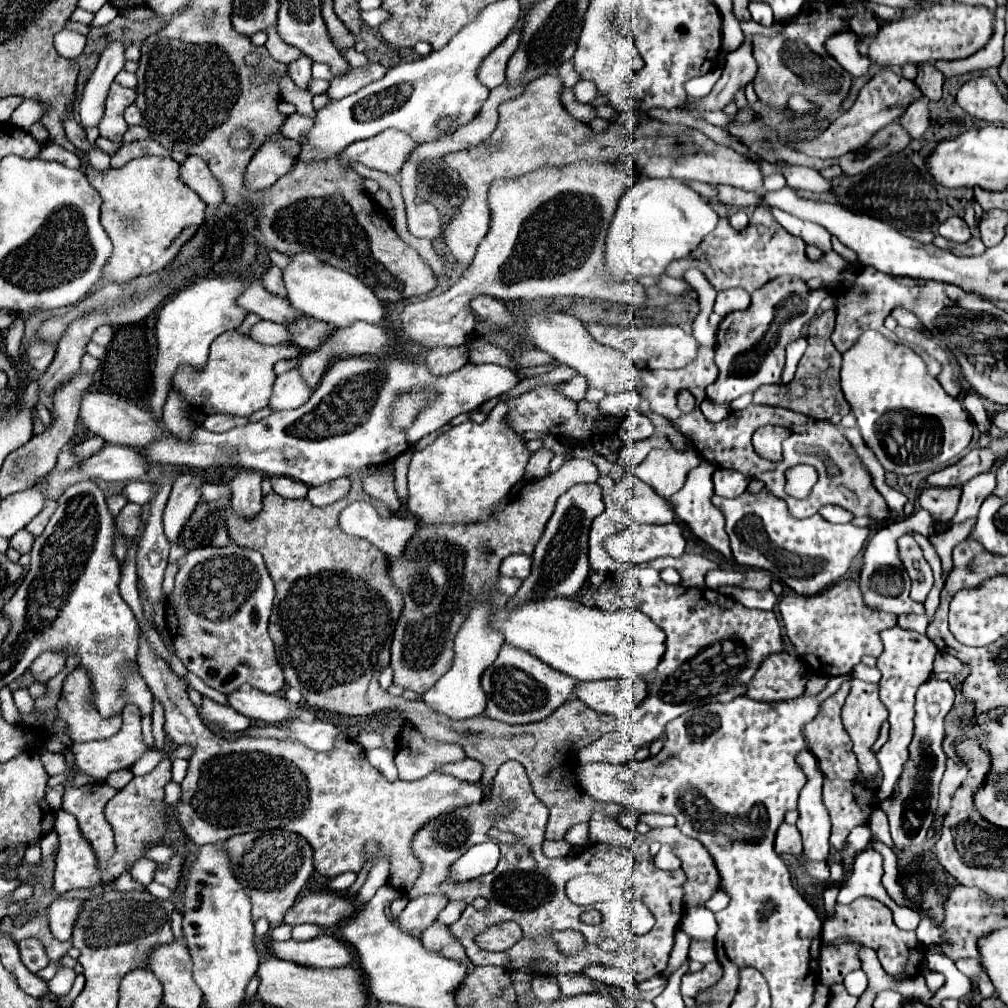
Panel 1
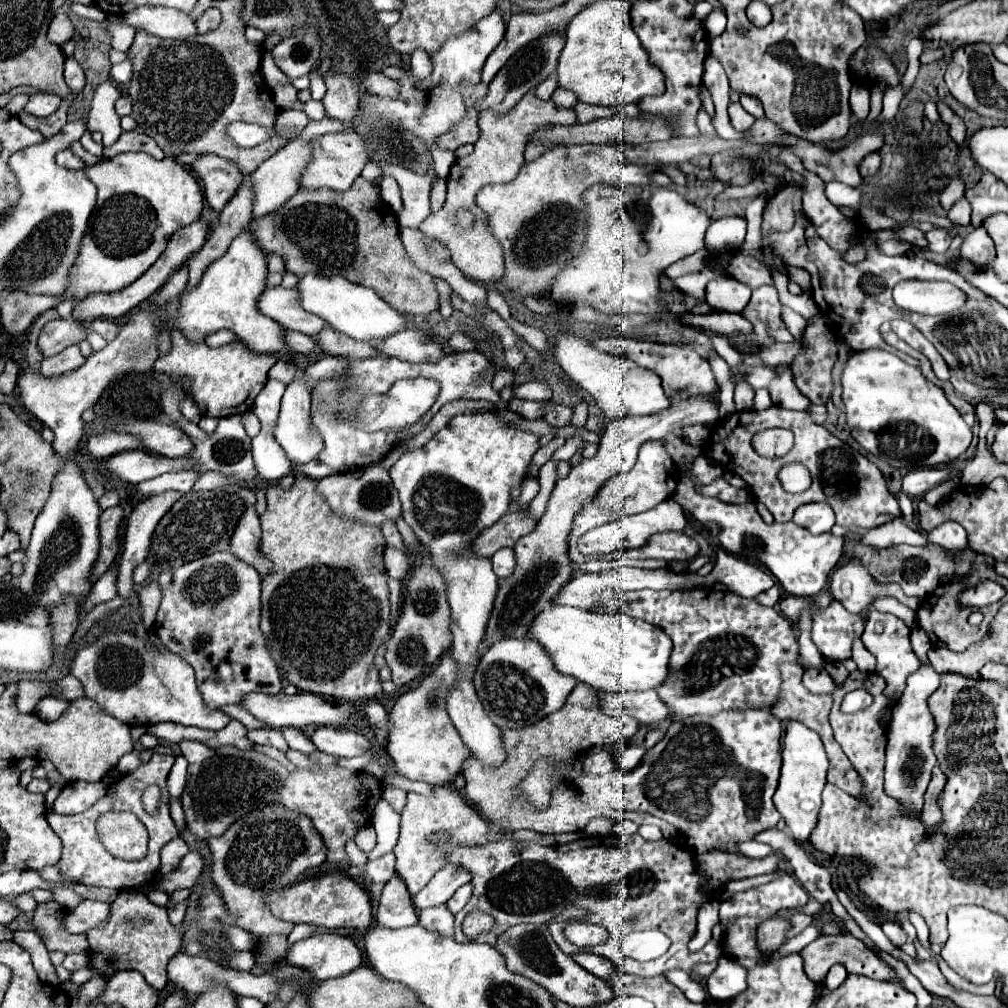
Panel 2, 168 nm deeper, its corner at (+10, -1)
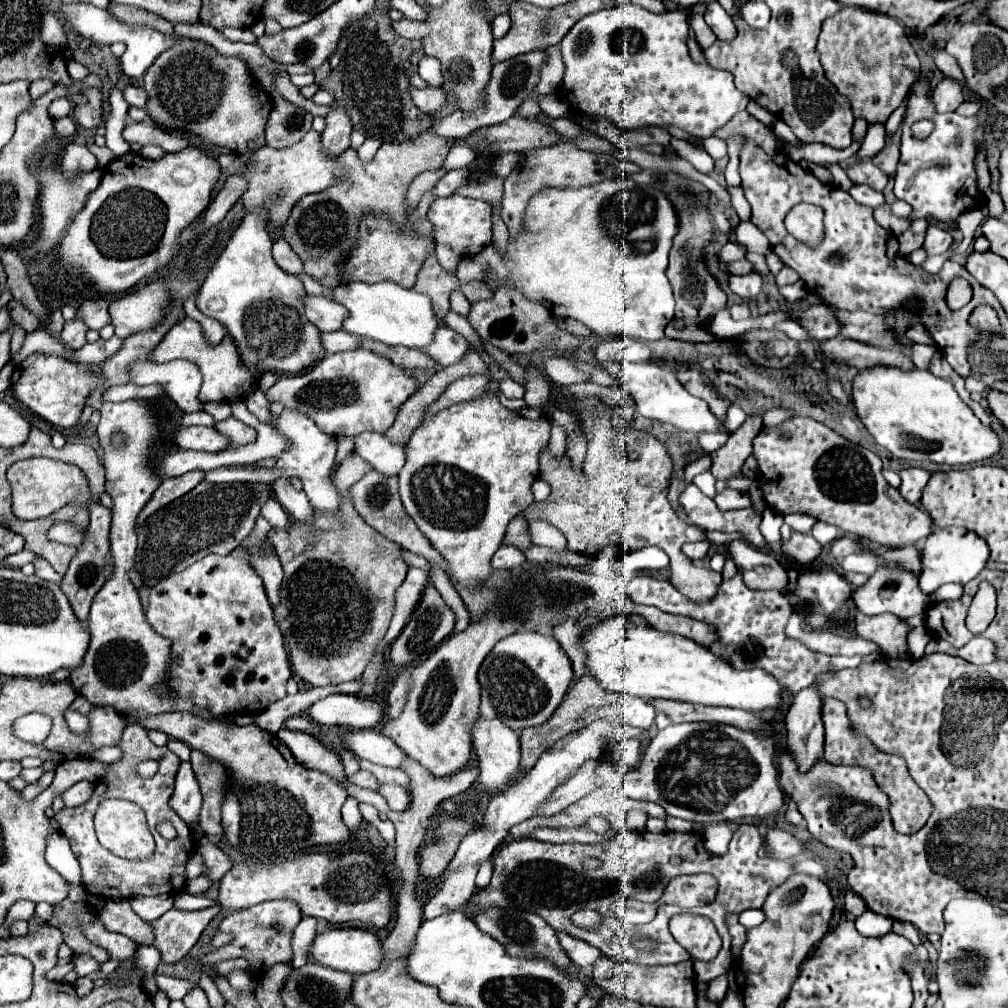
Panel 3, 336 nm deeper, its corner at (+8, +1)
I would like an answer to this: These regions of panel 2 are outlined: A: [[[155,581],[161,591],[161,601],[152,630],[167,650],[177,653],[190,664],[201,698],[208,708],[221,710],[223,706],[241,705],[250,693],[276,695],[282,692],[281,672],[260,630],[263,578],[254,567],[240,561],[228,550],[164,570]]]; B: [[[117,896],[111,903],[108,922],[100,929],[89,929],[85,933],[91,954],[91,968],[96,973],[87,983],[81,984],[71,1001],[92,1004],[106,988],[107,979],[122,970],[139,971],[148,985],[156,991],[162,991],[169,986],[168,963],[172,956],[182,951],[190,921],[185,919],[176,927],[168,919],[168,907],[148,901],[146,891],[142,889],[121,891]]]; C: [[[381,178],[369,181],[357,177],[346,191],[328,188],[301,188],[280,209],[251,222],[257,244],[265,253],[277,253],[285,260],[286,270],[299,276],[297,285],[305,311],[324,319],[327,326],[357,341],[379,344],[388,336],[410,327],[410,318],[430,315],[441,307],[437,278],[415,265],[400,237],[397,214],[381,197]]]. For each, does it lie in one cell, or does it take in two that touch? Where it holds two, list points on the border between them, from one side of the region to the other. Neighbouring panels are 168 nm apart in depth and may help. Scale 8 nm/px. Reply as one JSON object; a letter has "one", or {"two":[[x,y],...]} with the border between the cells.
{"A":"one","B":"one","C":{"two":[[299,276],[308,272],[325,276],[344,276],[352,282],[371,288],[410,317]]}}

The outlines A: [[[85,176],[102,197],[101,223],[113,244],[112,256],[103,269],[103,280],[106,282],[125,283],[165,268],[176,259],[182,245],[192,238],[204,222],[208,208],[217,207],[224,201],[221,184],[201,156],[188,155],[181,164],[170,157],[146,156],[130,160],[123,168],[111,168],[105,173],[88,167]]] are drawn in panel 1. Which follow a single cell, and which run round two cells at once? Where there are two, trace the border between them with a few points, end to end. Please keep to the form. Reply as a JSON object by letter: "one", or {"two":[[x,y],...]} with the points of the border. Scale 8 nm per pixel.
{"A":{"two":[[179,164],[178,177],[208,207]]}}

